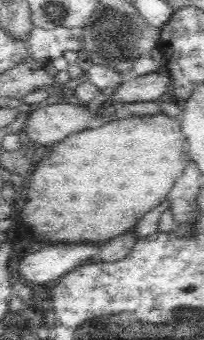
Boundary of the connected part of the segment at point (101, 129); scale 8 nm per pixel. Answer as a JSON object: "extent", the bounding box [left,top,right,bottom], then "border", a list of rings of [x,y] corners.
{"extent":[22,113,188,245],"border":[[[163,113],[117,118],[71,133],[60,143],[49,147],[42,160],[36,163],[32,170],[34,175],[31,173],[27,179],[30,181],[30,193],[22,217],[40,241],[103,245],[130,232],[148,211],[156,209],[167,199],[188,163],[184,154],[185,144],[180,117]]]}

